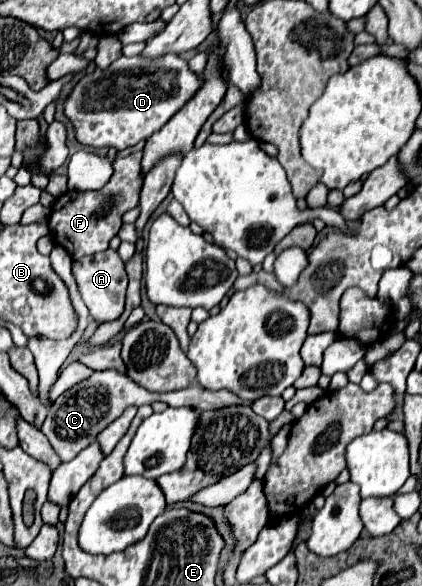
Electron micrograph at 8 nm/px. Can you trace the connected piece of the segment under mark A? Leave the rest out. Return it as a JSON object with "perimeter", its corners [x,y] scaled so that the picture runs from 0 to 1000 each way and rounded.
{"perimeter":[[[256,423],[246,430],[223,433],[223,437],[199,437],[171,451],[171,468],[190,488],[194,512],[209,522],[223,546],[261,549],[261,546],[284,543],[284,536],[294,532],[294,505],[299,505],[303,474],[299,474],[294,447],[284,444],[280,430]]]}

